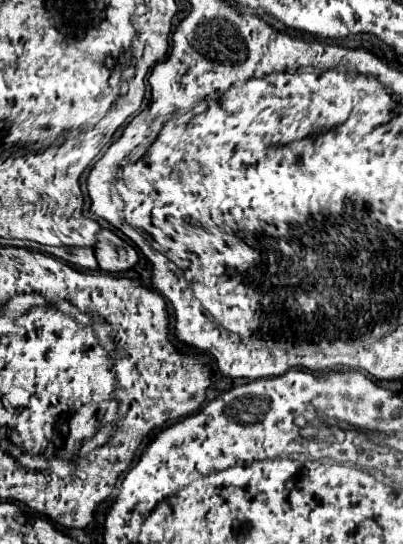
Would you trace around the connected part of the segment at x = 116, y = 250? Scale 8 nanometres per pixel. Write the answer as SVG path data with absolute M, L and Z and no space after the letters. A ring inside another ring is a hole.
M101 229L101 233L99 233L95 257L99 261L99 269L107 271L107 273L127 271L139 261L137 251L125 239L117 237L109 229Z

